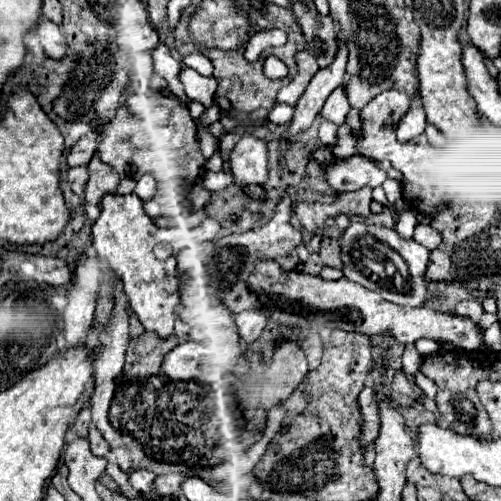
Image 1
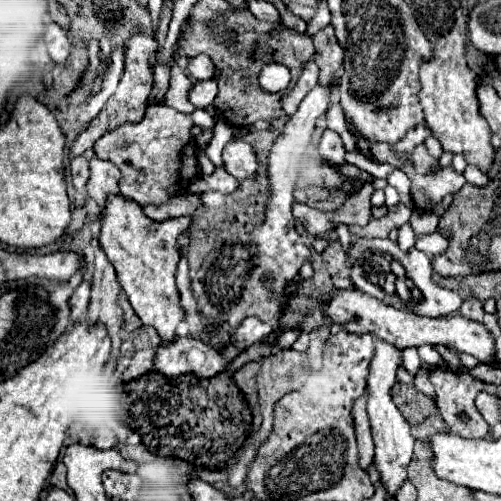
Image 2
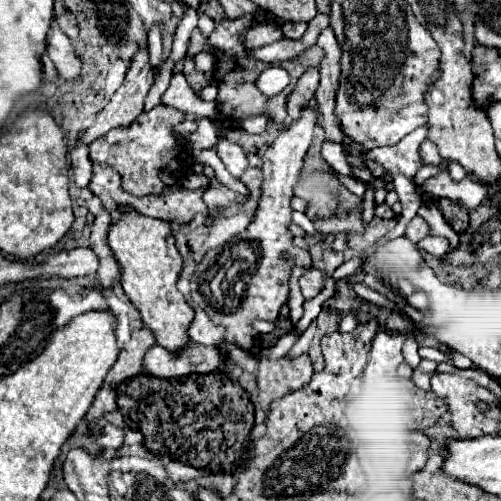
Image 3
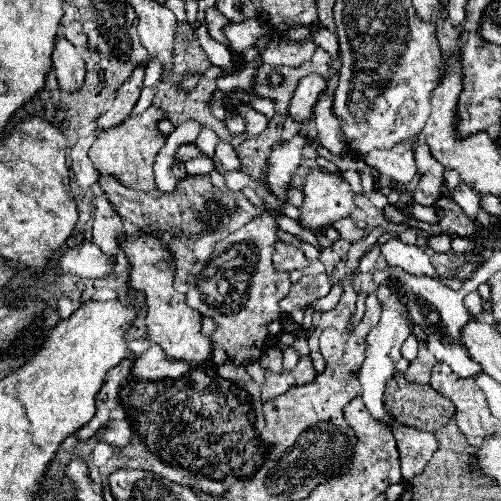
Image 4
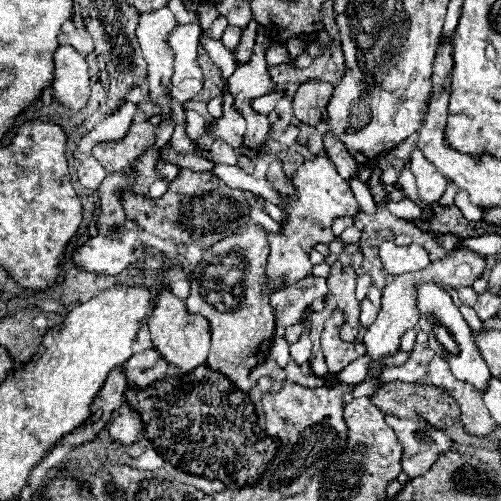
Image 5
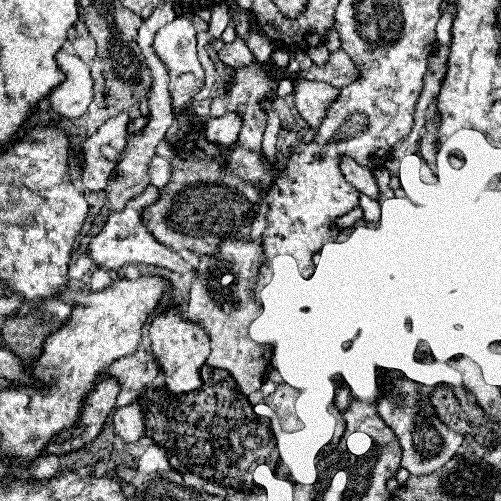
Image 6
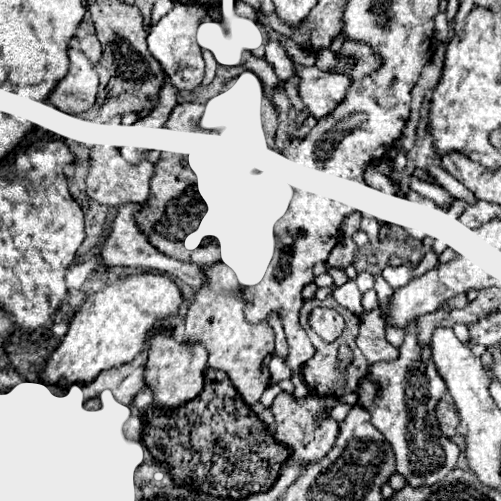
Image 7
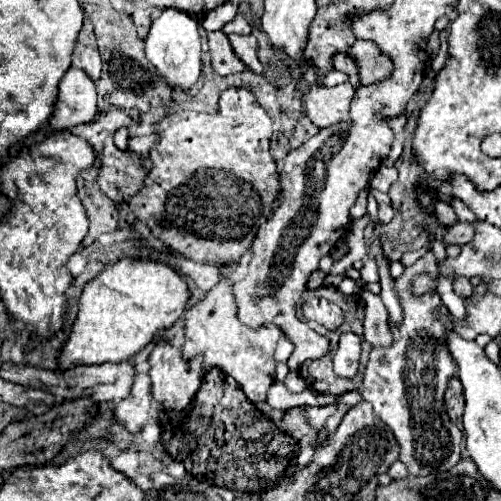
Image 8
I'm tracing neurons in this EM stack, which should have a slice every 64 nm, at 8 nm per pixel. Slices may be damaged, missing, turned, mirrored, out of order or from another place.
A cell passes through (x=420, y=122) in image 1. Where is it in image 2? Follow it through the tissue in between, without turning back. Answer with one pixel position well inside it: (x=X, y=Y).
(x=418, y=134)

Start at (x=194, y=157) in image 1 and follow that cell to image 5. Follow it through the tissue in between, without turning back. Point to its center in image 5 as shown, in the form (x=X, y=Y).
(x=117, y=157)

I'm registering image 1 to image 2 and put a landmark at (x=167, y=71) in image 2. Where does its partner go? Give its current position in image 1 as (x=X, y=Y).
(x=166, y=66)

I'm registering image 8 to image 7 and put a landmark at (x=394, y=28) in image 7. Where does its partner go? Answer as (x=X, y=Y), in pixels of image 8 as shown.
(x=391, y=37)

